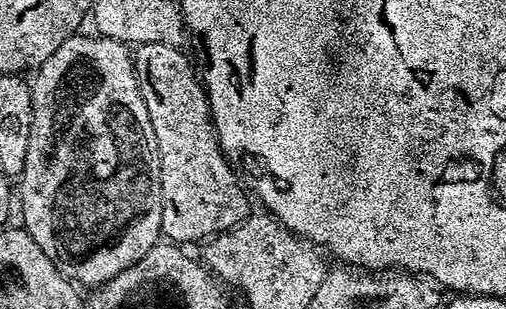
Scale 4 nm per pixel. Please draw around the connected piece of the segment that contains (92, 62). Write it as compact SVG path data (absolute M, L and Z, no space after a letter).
M76 32L65 39L61 48L49 56L42 66L34 71L35 82L31 87L31 123L29 124L29 144L25 148L25 164L17 176L17 210L23 213L22 229L53 260L60 274L83 288L102 286L104 282L113 280L117 272L129 268L145 252L149 252L161 238L161 208L163 198L159 194L159 153L157 152L157 136L153 136L153 124L149 120L149 108L145 108L145 100L141 100L141 92L137 88L135 69L131 63L132 51L128 43L118 42L112 38L94 36L90 38L84 32Z

